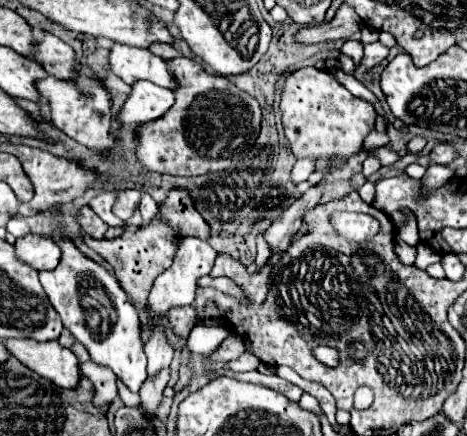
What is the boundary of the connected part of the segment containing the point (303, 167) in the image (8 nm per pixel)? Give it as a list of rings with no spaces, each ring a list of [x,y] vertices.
[[[304,158],[304,160],[298,160],[296,162],[296,166],[294,166],[294,170],[292,170],[292,180],[296,182],[296,184],[300,184],[300,182],[304,182],[304,180],[308,180],[308,176],[314,172],[314,162],[308,158]]]

